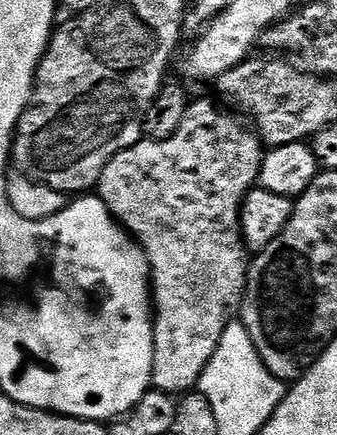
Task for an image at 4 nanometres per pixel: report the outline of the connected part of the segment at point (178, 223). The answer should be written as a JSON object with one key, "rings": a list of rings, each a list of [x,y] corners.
{"rings":[[[195,97],[184,112],[184,120],[180,120],[180,128],[176,128],[176,132],[172,132],[172,136],[161,140],[143,140],[137,142],[132,148],[124,148],[124,152],[112,156],[112,160],[108,160],[108,164],[102,169],[102,175],[96,187],[97,197],[102,199],[110,215],[146,253],[146,259],[150,265],[152,317],[154,320],[154,371],[150,381],[153,389],[162,390],[171,396],[181,396],[197,387],[208,360],[212,360],[212,352],[216,352],[216,344],[220,344],[220,336],[224,332],[224,328],[235,317],[236,311],[242,305],[242,297],[246,294],[248,251],[246,243],[242,240],[242,202],[247,194],[255,189],[258,172],[262,167],[264,143],[249,125],[242,126],[243,119],[237,113],[223,108],[213,97],[211,98]]]}

